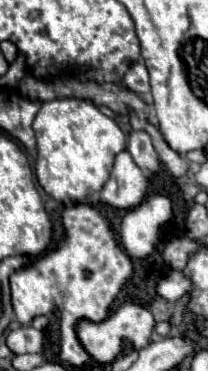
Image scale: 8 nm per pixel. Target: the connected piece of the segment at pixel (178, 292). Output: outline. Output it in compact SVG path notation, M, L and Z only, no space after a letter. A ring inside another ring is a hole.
M168 272L156 286L158 296L162 296L168 302L174 302L174 300L182 298L188 290L190 290L188 278L182 272Z

